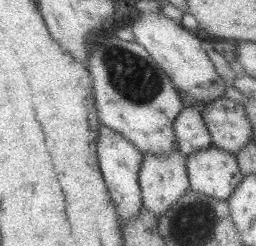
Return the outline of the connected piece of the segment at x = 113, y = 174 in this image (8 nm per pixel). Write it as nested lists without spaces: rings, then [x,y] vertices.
[[[98,125],[98,137],[96,139],[96,159],[106,184],[108,193],[115,204],[115,211],[120,218],[120,223],[134,221],[140,207],[143,207],[138,185],[138,169],[142,163],[143,155],[140,149],[136,149],[130,141],[126,141],[120,133],[112,131],[106,125]]]

